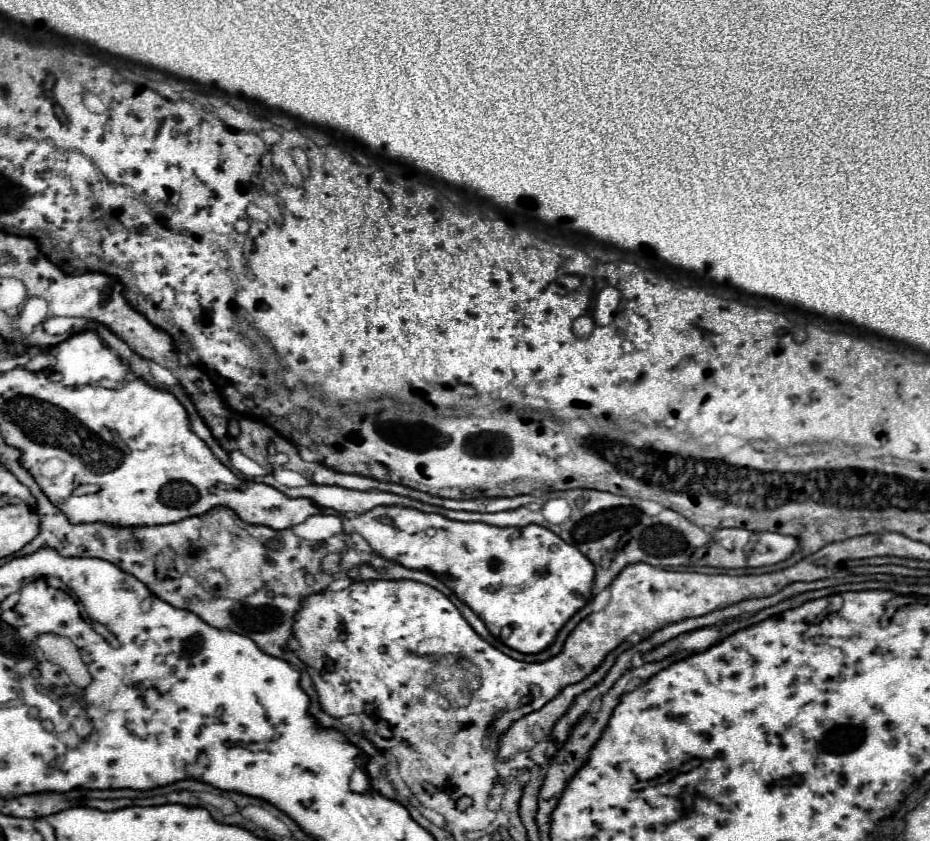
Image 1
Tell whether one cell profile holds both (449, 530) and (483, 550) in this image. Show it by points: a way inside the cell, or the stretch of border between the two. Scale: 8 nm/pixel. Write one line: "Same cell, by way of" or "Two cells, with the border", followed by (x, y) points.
Same cell, by way of (466, 535)

